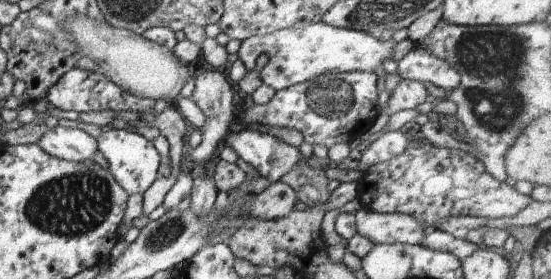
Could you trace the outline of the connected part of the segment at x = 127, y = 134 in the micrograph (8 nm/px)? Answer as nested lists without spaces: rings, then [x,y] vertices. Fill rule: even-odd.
[[[112,129],[102,131],[97,137],[98,150],[103,153],[109,163],[110,172],[115,181],[129,194],[143,193],[151,187],[151,183],[157,179],[157,169],[159,169],[159,153],[153,142],[147,140],[144,132],[134,133],[123,129]]]

